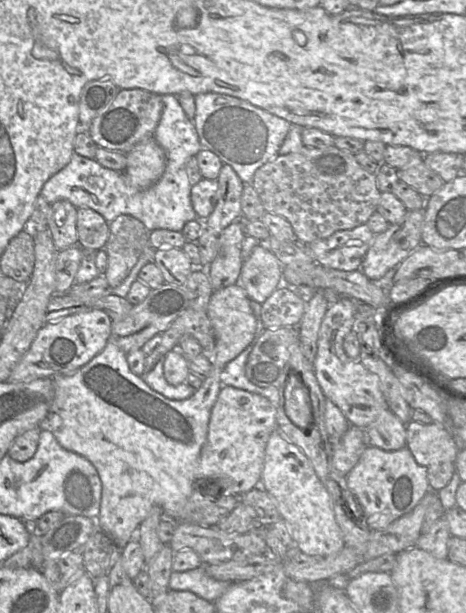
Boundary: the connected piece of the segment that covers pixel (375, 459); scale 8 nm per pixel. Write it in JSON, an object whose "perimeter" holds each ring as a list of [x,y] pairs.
{"perimeter":[[[367,446],[357,464],[346,475],[346,484],[362,505],[371,531],[383,530],[411,512],[430,490],[426,468],[415,461],[407,447],[384,451]]]}

